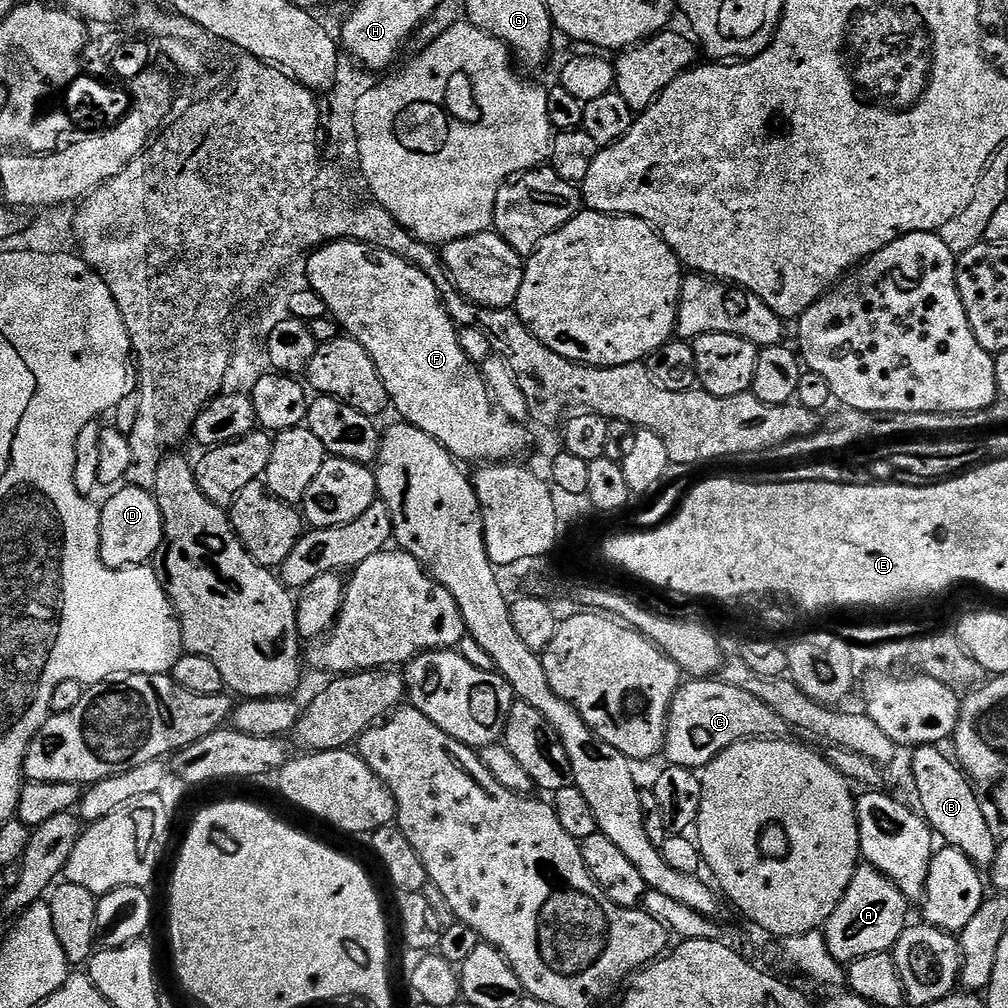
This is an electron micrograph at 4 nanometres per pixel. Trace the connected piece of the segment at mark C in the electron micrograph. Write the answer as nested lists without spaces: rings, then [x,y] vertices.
[[[692,678],[681,683],[670,706],[663,755],[668,756],[669,765],[703,770],[714,757],[741,740],[784,738],[789,732],[787,722],[754,694],[730,686],[723,678]]]

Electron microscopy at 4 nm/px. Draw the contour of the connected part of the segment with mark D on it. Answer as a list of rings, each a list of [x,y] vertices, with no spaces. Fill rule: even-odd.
[[[120,486],[100,508],[100,553],[106,566],[117,570],[136,570],[156,551],[165,547],[164,519],[155,495],[146,488]]]

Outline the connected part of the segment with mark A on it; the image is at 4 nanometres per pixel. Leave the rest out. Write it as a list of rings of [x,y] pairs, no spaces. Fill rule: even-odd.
[[[857,867],[854,878],[834,914],[830,914],[822,935],[830,954],[841,964],[848,966],[853,961],[867,955],[891,953],[904,928],[910,924],[908,919],[910,901],[894,886],[890,878],[883,876],[874,867]]]

